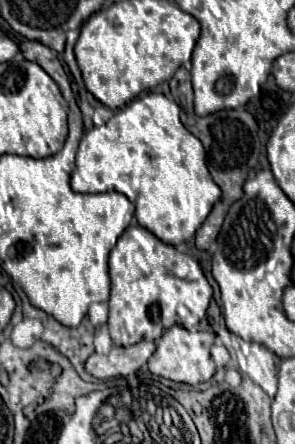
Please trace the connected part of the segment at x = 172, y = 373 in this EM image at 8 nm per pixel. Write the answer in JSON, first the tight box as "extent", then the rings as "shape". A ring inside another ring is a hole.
{"extent":[149,325,217,385],"shape":[[[175,325],[173,329],[167,329],[163,333],[163,337],[157,341],[157,351],[153,353],[153,357],[149,359],[149,371],[153,375],[171,379],[171,381],[181,381],[187,385],[199,385],[203,381],[209,381],[217,367],[209,355],[209,349],[213,345],[213,335],[209,331],[187,331],[179,325]]]}

